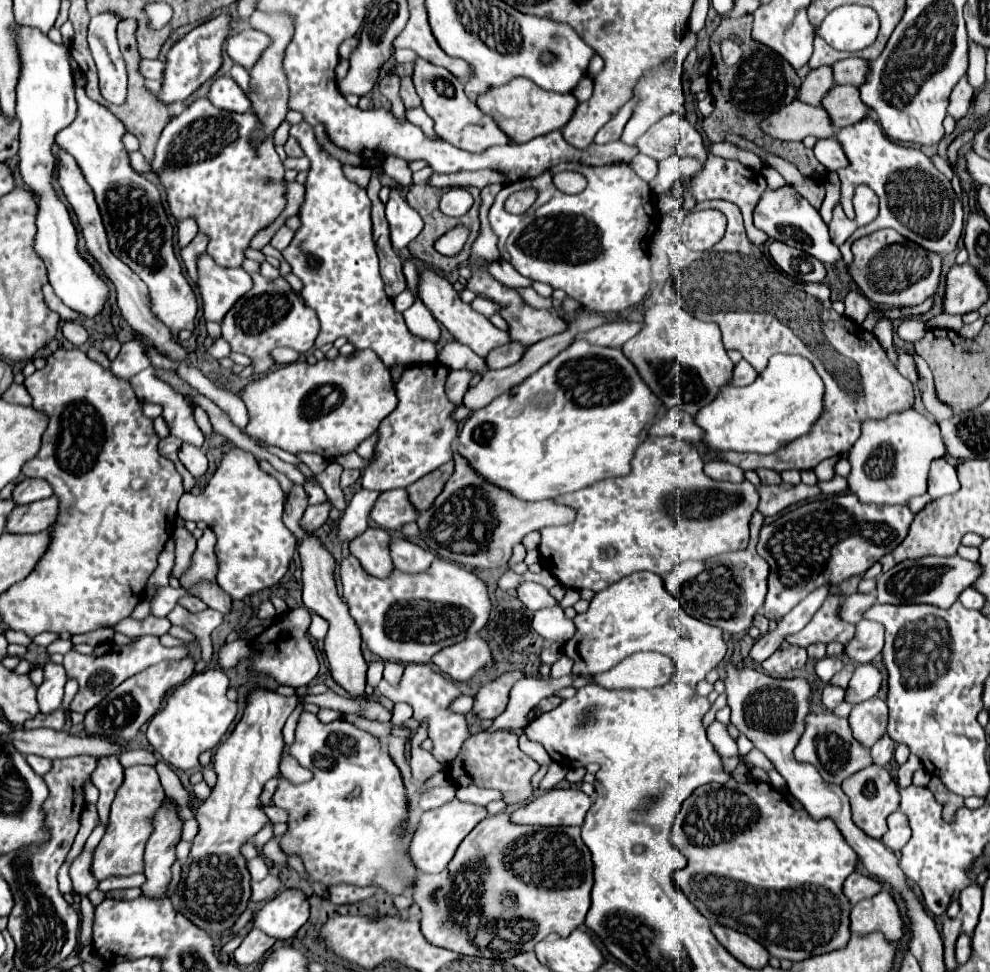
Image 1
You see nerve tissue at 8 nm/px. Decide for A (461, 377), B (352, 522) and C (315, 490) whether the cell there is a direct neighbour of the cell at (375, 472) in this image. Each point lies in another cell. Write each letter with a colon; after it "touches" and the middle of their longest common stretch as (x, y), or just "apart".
A: touches (446, 392)
B: touches (370, 489)
C: apart

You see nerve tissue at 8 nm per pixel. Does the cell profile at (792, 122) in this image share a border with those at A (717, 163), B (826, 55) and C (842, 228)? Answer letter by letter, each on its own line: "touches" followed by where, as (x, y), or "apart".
A: apart
B: apart
C: apart

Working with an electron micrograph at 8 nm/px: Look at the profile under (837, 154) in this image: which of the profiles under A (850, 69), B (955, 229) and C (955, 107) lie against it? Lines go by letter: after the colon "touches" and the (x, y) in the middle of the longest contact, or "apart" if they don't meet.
A: apart
B: touches (843, 152)
C: apart

